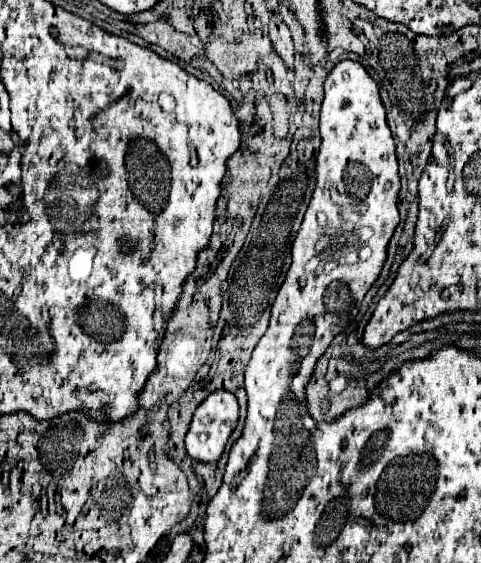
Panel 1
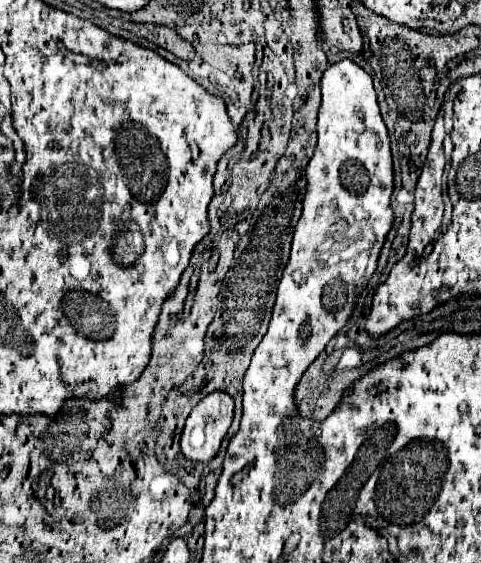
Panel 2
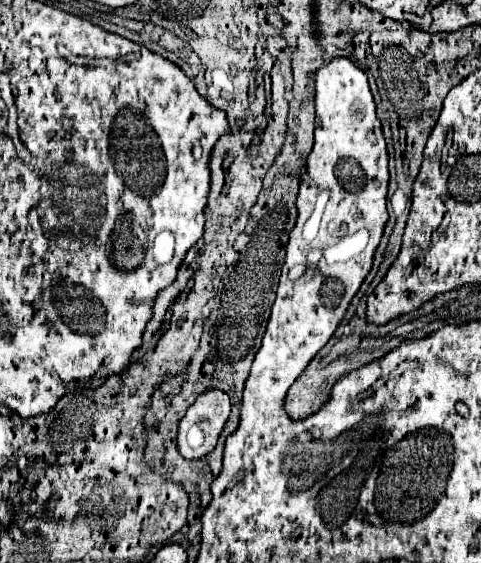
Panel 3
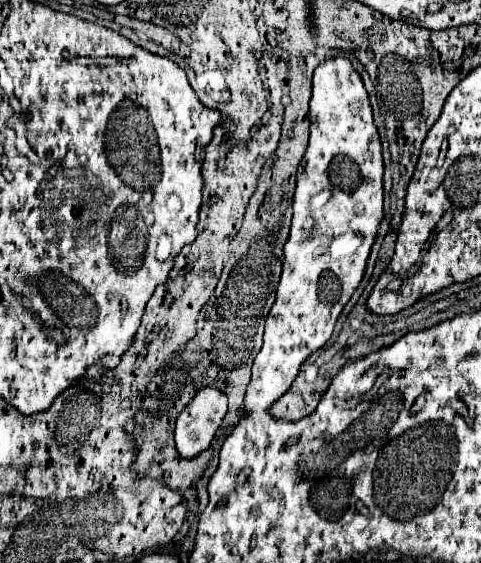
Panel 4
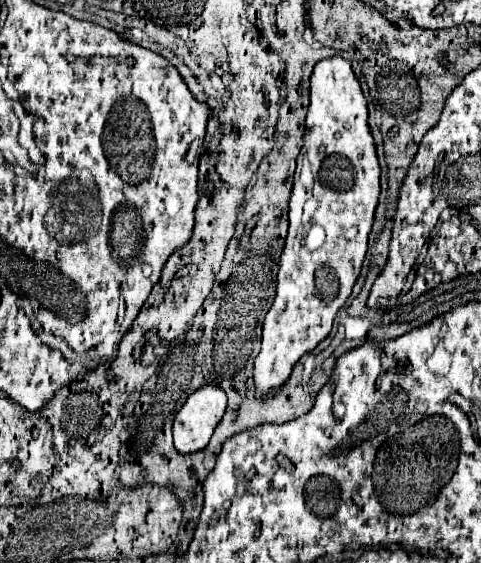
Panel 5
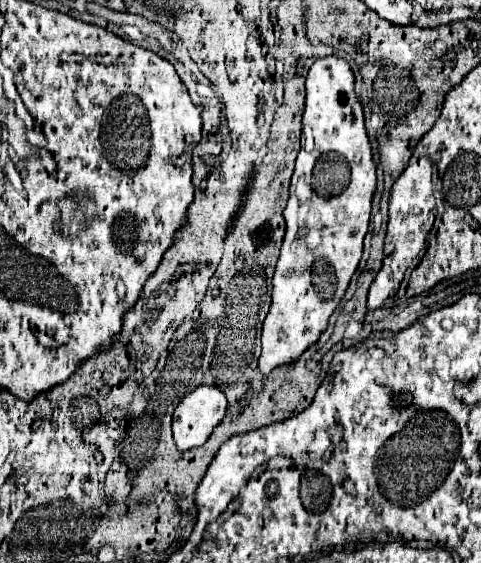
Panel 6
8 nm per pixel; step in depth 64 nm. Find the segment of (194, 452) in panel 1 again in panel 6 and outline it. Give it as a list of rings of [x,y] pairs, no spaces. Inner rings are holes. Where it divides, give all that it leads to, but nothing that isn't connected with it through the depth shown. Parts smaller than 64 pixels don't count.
[[[198,386],[174,410],[172,432],[178,450],[202,446],[226,412],[226,396],[216,386]]]

